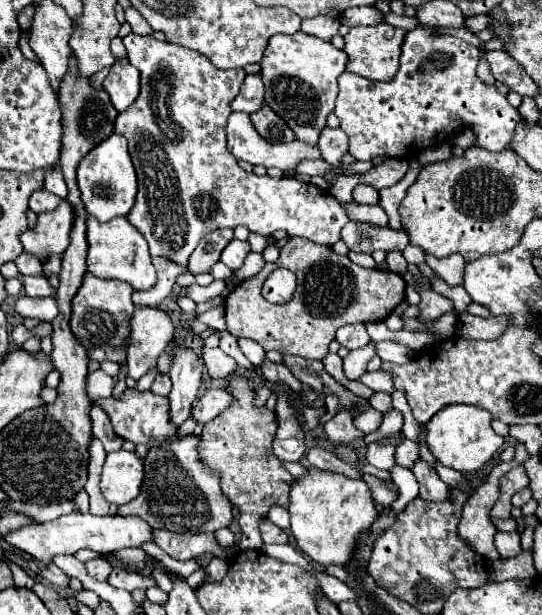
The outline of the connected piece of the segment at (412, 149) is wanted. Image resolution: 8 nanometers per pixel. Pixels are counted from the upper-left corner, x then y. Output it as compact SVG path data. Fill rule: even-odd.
M415 28L409 30L405 36L405 42L401 46L401 66L393 80L373 82L357 74L343 72L339 76L339 96L335 114L341 120L341 128L349 136L349 154L357 160L373 160L377 156L409 160L411 156L415 156L415 152L421 152L437 142L447 140L447 136L461 126L467 126L475 132L475 144L479 148L485 148L489 152L505 150L513 138L519 112L507 102L505 96L497 92L495 86L487 86L477 78L475 68L479 56L481 52L475 46L455 36L437 34L429 28Z

